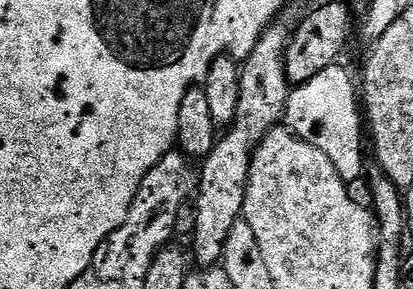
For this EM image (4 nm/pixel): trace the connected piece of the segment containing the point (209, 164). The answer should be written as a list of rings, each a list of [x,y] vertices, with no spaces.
[[[276,21],[263,32],[263,35],[259,39],[257,45],[253,49],[253,53],[248,55],[245,62],[242,64],[241,70],[242,75],[240,77],[240,101],[237,104],[236,119],[232,121],[230,127],[226,128],[218,136],[217,142],[214,149],[207,154],[207,158],[202,160],[201,170],[199,173],[199,189],[197,192],[197,198],[195,199],[196,209],[197,209],[197,225],[196,233],[193,238],[193,245],[195,245],[195,255],[193,251],[193,259],[199,265],[215,265],[220,262],[223,258],[223,250],[225,249],[225,241],[229,241],[229,233],[233,233],[233,225],[237,225],[243,219],[243,206],[245,205],[245,197],[247,196],[247,186],[249,185],[249,169],[251,168],[251,158],[255,150],[261,145],[261,141],[265,138],[274,127],[280,126],[284,122],[284,115],[286,113],[287,99],[290,97],[292,88],[289,86],[287,81],[287,74],[285,73],[285,57],[287,56],[287,46],[291,40],[292,28],[290,26],[286,27],[283,21]]]

